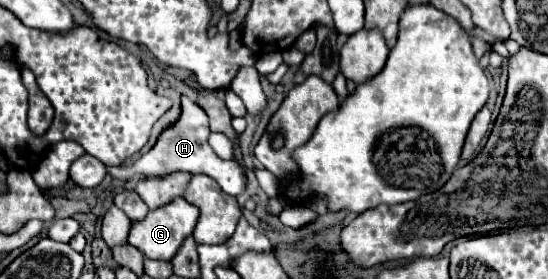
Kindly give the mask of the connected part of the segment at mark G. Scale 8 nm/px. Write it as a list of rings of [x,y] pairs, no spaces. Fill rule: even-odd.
[[[176,197],[170,205],[148,211],[148,217],[144,217],[142,221],[132,221],[132,227],[130,227],[130,233],[128,233],[128,243],[134,245],[136,249],[140,249],[148,259],[170,261],[170,257],[176,255],[182,241],[188,235],[192,235],[196,221],[198,221],[198,215],[200,215],[198,207],[190,205],[182,197]]]

